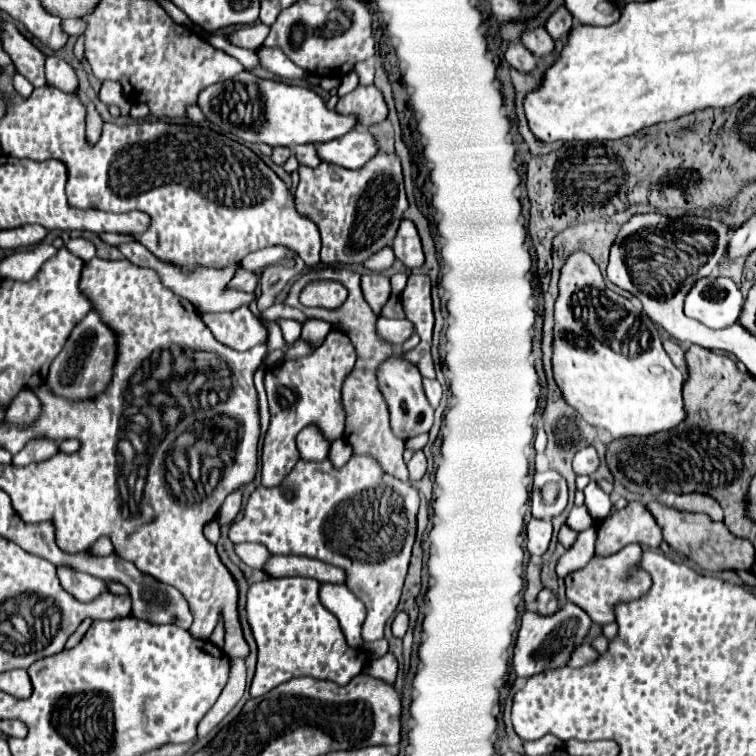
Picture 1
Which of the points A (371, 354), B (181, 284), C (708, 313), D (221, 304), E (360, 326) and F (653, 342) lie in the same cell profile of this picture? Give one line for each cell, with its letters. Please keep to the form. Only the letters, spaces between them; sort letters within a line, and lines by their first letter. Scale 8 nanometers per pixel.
A E
B D
C
F

